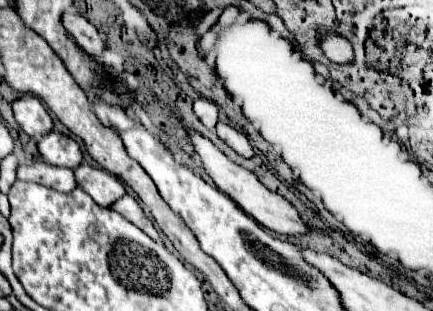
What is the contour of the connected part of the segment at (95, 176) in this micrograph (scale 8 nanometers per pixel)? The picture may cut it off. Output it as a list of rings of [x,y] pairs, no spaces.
[[[90,164],[78,166],[74,174],[78,180],[78,188],[82,188],[102,208],[110,208],[116,200],[120,200],[126,194],[124,184],[116,176],[100,168],[92,168]]]

